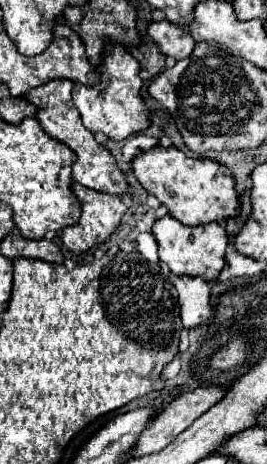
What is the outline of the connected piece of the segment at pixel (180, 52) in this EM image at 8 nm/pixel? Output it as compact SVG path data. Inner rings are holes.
M156 21L148 25L148 37L156 43L156 47L174 59L184 59L194 49L194 39L178 25L170 21Z

